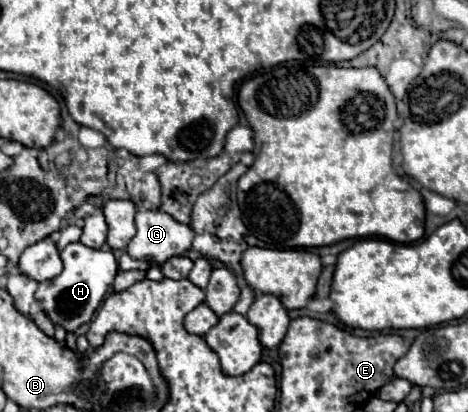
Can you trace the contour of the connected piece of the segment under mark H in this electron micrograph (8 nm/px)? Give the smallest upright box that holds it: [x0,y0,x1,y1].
[36,241,118,331]

